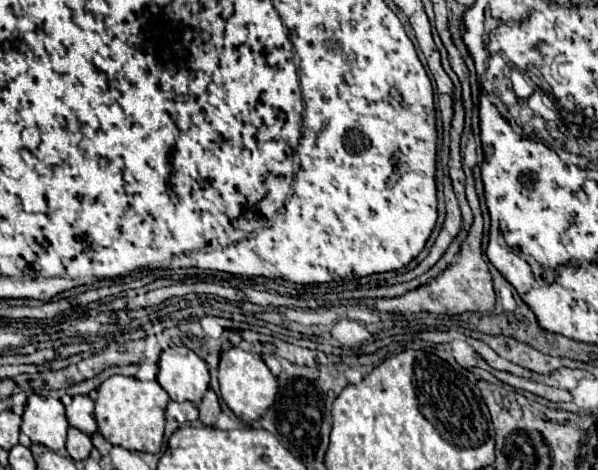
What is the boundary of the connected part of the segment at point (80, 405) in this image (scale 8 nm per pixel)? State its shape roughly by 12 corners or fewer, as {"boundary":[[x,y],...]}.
{"boundary":[[73,396],[67,406],[69,424],[89,436],[95,434],[89,396]]}

